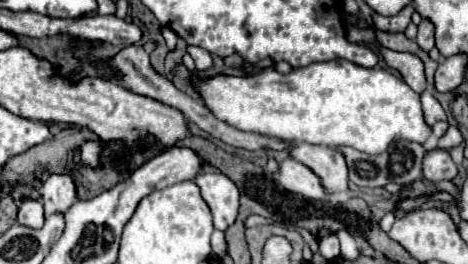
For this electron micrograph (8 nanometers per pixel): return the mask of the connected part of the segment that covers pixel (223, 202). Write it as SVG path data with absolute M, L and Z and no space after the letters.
M200 171L194 183L200 187L200 195L212 211L214 227L226 231L238 217L240 207L238 187L218 171Z

